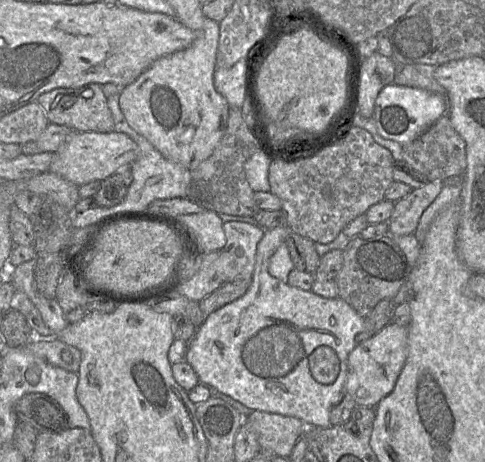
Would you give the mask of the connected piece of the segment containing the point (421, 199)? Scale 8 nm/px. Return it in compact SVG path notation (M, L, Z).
M435 180L413 189L407 196L395 202L388 220L387 235L414 234L425 209L435 200L443 188L443 181Z

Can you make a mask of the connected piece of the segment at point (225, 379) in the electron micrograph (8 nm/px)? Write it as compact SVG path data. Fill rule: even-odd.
M275 227L267 229L260 240L256 251L256 263L252 276L252 283L247 292L240 298L212 312L206 317L197 332L193 341L189 344L185 355L185 361L188 362L201 383L207 387L213 387L222 394L240 402L247 408L254 411L263 411L285 416L292 416L300 419L305 426L316 426L328 428L330 424L330 411L336 398L344 391L344 384L348 368L348 356L357 345L355 337L359 334L364 326L364 318L361 317L347 302L339 297L329 299L323 298L312 290L304 291L292 287L287 282L280 281L271 276L268 272L269 260L277 248L284 242L289 234L289 227Z

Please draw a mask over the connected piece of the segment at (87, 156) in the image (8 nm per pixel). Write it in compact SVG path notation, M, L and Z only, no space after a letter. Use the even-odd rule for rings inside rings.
M115 130L108 133L72 132L66 142L54 152L48 171L58 174L77 186L82 186L95 180L106 179L122 166L130 166L139 157L140 148L125 133Z

